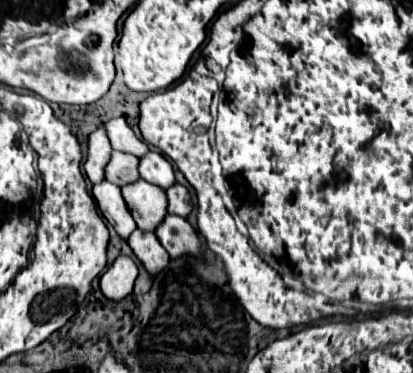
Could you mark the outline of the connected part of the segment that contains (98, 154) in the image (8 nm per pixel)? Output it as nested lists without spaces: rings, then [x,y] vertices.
[[[100,127],[88,137],[88,157],[84,161],[84,171],[92,185],[104,181],[104,167],[110,163],[112,145],[108,141],[106,131]]]

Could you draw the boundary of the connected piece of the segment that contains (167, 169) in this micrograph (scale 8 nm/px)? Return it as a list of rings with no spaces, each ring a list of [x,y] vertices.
[[[150,151],[146,157],[142,157],[140,161],[140,177],[160,189],[170,189],[176,179],[174,179],[174,171],[172,171],[172,165],[166,161],[164,155],[160,153],[154,153]]]

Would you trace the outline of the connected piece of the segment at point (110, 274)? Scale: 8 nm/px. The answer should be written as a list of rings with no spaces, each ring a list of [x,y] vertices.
[[[120,255],[110,269],[100,277],[100,289],[106,299],[110,301],[122,301],[132,293],[134,281],[138,275],[138,267],[130,257]]]

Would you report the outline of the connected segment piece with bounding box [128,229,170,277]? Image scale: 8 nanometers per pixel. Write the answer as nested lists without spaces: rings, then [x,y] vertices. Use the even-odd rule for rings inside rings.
[[[136,229],[130,235],[128,245],[132,247],[134,255],[140,259],[144,269],[150,273],[150,277],[158,277],[170,263],[166,249],[162,249],[162,245],[154,233],[142,233]]]

